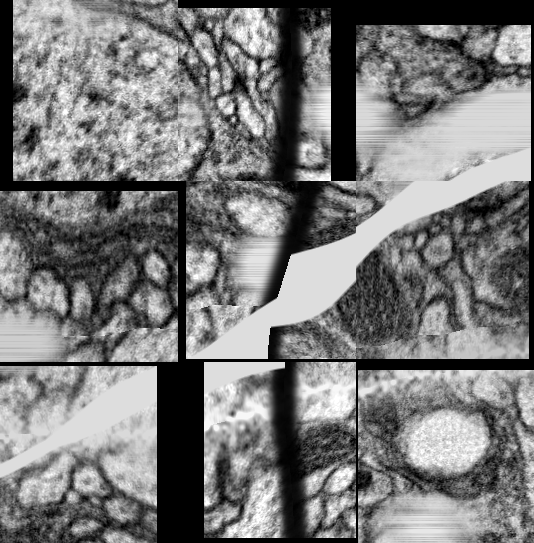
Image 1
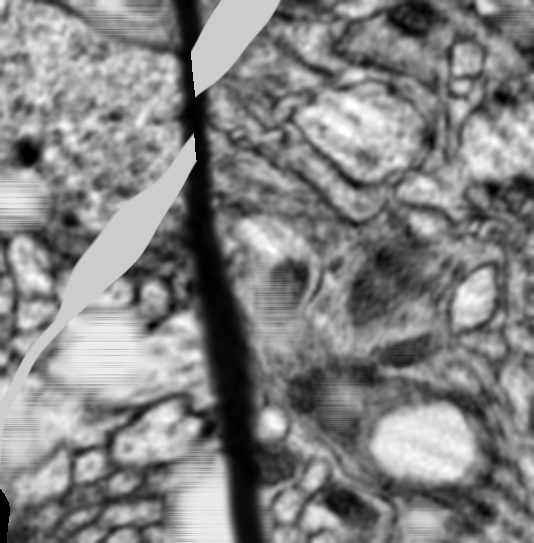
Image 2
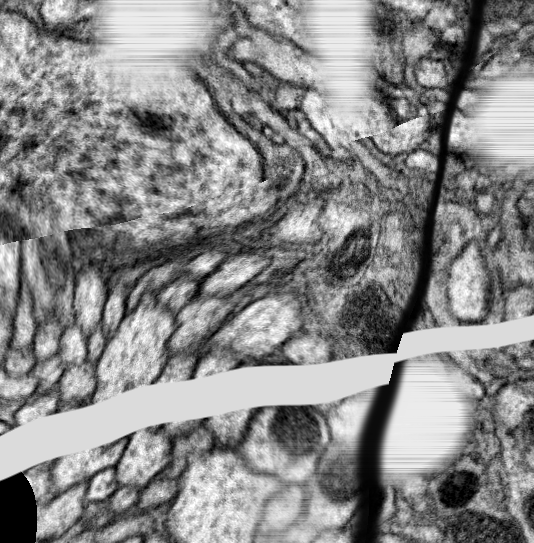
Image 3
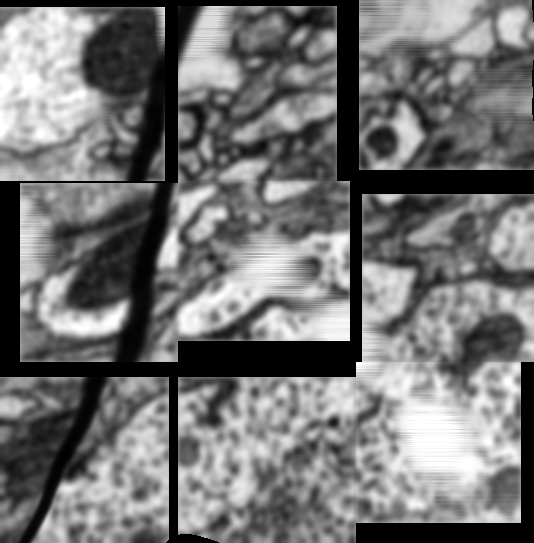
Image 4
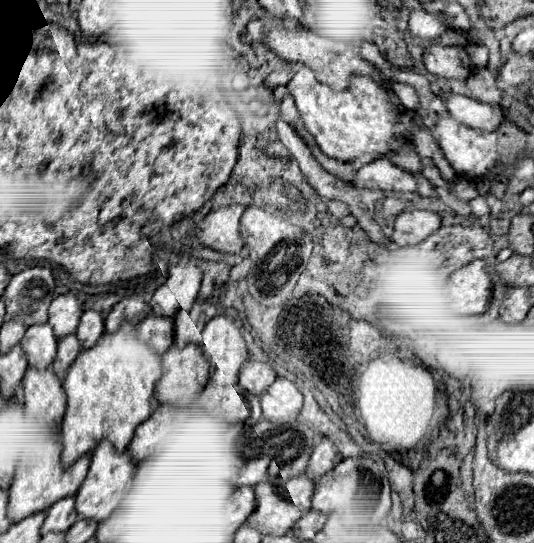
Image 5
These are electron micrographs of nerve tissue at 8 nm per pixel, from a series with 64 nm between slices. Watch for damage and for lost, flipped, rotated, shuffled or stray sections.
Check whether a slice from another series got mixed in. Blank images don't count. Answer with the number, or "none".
4

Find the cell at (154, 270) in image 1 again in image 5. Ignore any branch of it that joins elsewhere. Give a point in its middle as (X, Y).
(166, 302)

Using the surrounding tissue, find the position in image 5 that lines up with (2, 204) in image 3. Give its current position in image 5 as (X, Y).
(43, 252)

